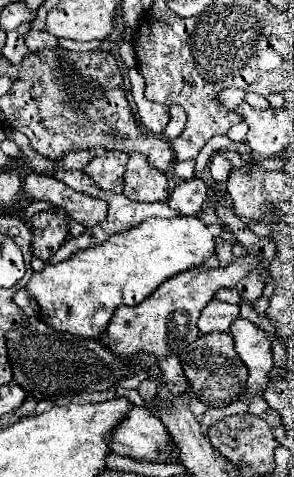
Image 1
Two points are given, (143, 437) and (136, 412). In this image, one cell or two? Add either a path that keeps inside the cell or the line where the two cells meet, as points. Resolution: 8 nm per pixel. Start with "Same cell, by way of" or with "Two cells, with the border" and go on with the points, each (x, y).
Same cell, by way of (138, 439)

